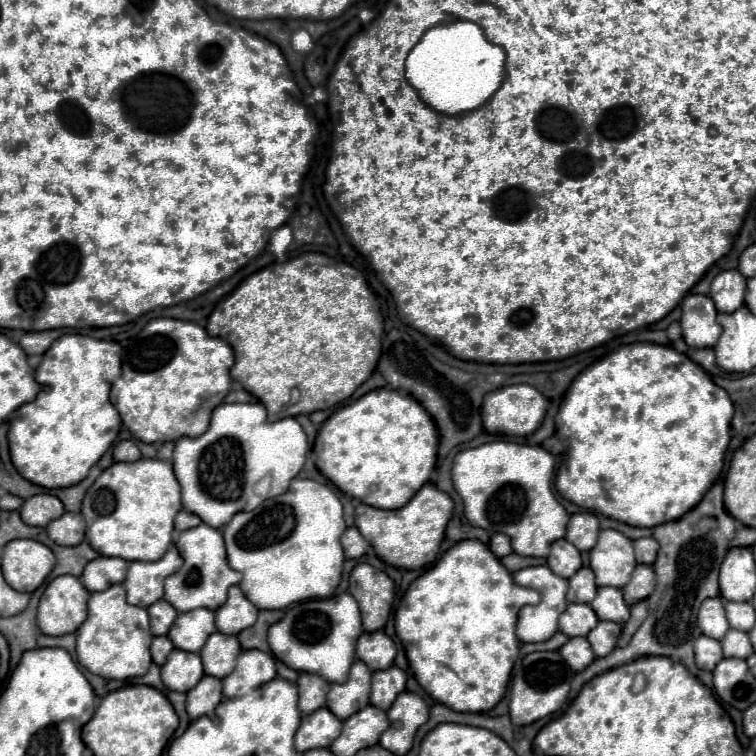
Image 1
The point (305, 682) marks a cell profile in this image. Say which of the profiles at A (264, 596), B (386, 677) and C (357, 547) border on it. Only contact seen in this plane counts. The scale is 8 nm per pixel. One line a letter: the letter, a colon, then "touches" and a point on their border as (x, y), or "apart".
A: apart
B: apart
C: apart

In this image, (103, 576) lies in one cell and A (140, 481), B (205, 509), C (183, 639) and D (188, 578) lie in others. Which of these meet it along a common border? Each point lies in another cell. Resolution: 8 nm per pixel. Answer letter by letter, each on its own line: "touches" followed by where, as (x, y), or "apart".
A: touches (114, 556)
B: apart
C: apart
D: apart

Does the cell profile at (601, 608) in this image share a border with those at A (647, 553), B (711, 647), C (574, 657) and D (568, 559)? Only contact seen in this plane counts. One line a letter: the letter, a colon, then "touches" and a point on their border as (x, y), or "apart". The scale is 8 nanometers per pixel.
A: apart
B: apart
C: apart
D: apart

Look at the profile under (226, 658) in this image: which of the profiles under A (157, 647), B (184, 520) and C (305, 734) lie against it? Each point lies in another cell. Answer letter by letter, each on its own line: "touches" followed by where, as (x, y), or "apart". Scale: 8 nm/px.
A: apart
B: apart
C: apart

